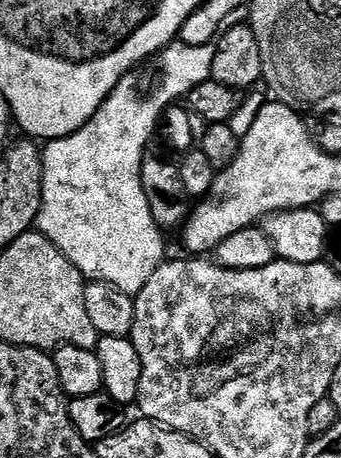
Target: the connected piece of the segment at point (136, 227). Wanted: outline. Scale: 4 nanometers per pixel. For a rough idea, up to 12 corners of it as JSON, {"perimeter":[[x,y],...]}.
{"perimeter":[[180,40],[152,94],[122,78],[42,147],[35,226],[134,296],[165,261],[141,164],[164,110],[211,81]]}

